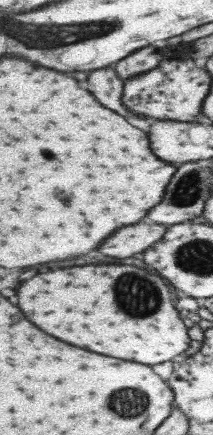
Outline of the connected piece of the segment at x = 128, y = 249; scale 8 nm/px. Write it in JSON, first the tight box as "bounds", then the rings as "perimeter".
{"bounds":[100,223,168,257],"perimeter":[[[138,223],[132,227],[120,229],[120,233],[114,233],[108,243],[100,249],[100,253],[110,255],[110,257],[132,257],[134,253],[144,253],[151,249],[154,243],[164,239],[168,231],[167,225],[154,223]]]}

